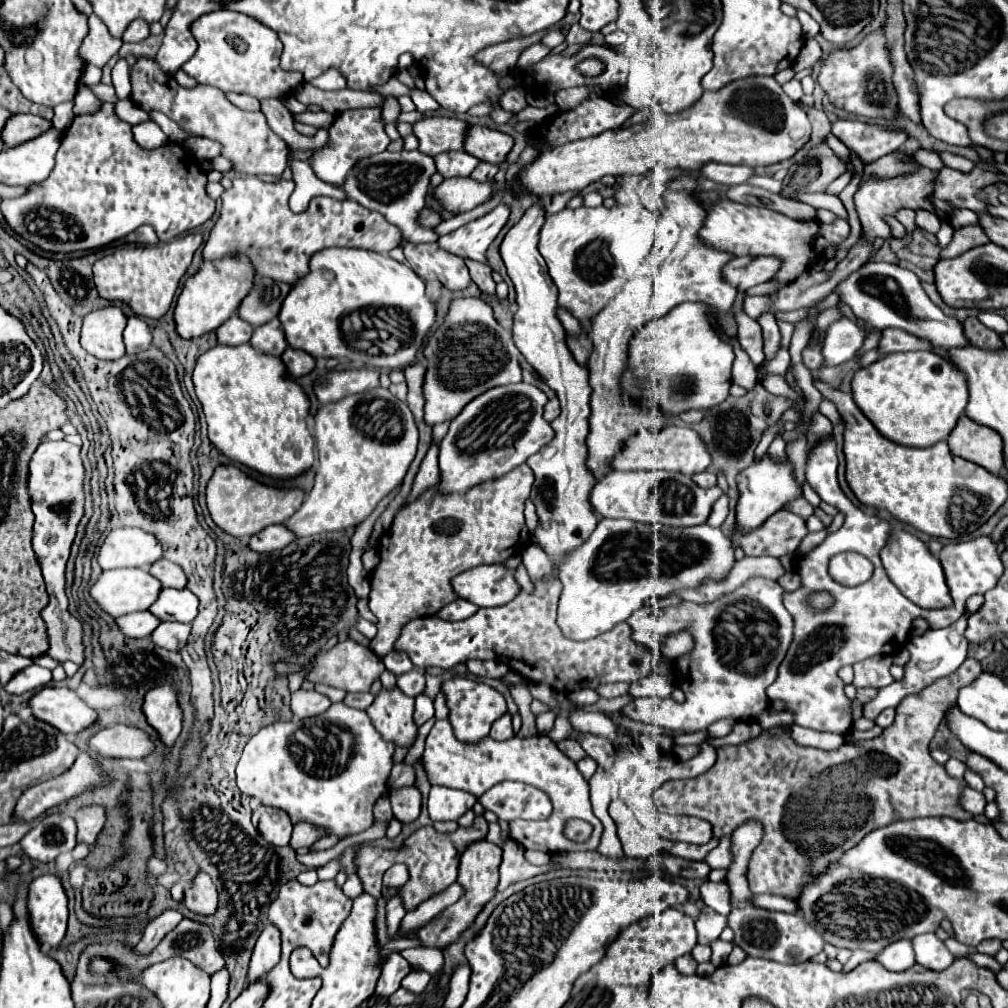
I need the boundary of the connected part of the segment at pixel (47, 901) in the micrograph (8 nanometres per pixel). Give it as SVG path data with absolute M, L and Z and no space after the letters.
M42 875L30 883L30 923L42 945L56 947L66 935L68 897L58 875Z

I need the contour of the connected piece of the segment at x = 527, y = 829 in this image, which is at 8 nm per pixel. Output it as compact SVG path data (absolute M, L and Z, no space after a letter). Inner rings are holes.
M449 719L436 721L432 731L426 737L426 761L424 769L428 773L428 779L432 785L446 785L454 789L464 789L474 795L482 795L492 785L512 779L522 781L528 785L534 785L542 789L554 805L554 811L548 819L512 821L510 823L510 839L516 839L516 827L522 827L524 835L534 843L536 850L548 853L568 853L568 851L594 851L602 837L602 823L592 811L590 803L590 785L582 777L582 773L576 769L576 763L560 753L556 743L546 735L534 735L534 737L512 737L506 741L494 741L492 737L484 737L478 743L464 743L454 737ZM570 817L580 817L594 825L594 833L586 843L574 843L568 841L562 835L562 827Z

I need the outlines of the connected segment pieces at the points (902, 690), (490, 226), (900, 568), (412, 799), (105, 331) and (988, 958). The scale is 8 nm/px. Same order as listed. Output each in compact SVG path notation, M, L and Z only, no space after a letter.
M964 613L958 621L954 621L952 625L948 625L944 629L930 629L924 635L920 635L920 637L910 637L910 641L908 641L910 661L904 665L904 679L902 681L894 681L888 687L878 689L876 699L864 705L862 715L868 717L870 721L876 721L876 717L880 715L882 709L896 707L906 695L920 693L922 689L926 689L928 685L932 685L938 677L946 677L952 671L956 671L960 667L960 663L966 659L966 649L968 649L968 641L964 637L966 621L968 621L968 615Z
M506 203L498 205L488 215L470 221L468 225L452 231L450 235L440 237L438 245L462 259L476 259L476 261L488 261L486 251L494 243L496 235L502 231L510 217L510 207Z
M894 531L888 545L882 549L880 557L882 557L882 565L884 565L890 581L912 603L918 603L920 607L926 607L926 609L940 609L940 607L952 605L950 589L946 585L946 577L944 577L940 561L928 551L928 547L916 535L906 533L906 531Z
M410 785L402 789L394 789L390 793L390 801L392 801L394 817L400 819L402 823L410 823L418 819L422 809L422 793L418 791L418 787Z
M104 307L88 313L80 331L80 345L94 357L114 361L124 355L122 331L126 315L118 307Z
M970 953L970 955L966 955L966 959L972 959L972 961L976 961L976 965L980 965L980 967L988 967L988 969L992 969L994 973L998 973L998 971L1002 969L1002 965L1000 965L992 955L984 955L984 953Z

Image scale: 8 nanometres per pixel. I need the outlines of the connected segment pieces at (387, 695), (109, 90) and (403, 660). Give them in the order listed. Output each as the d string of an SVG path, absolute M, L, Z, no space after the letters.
M398 687L380 689L374 703L366 709L380 735L396 745L412 745L416 737L416 725L412 721L414 699L404 695Z
M99 83L97 85L88 85L92 92L100 99L105 102L110 102L115 104L118 101L118 98L115 94L115 89L113 85L107 85L103 83Z
M392 649L386 657L386 669L392 671L394 675L402 675L402 673L408 673L414 665L410 661L410 657L406 657L406 653L398 653L398 649Z

